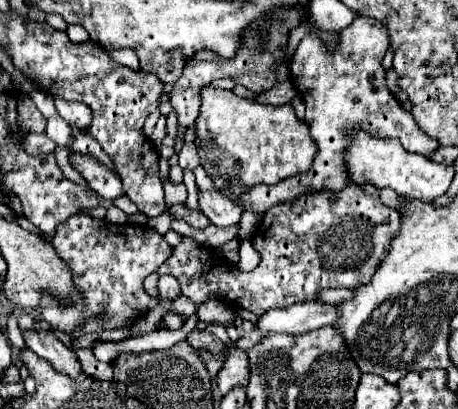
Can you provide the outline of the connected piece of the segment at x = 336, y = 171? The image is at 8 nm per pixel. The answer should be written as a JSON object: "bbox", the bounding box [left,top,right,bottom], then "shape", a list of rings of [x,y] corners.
{"bbox":[239,16,439,214],"shape":[[[367,16],[355,18],[351,26],[339,32],[339,42],[333,50],[329,50],[327,42],[315,34],[307,34],[293,58],[291,58],[291,84],[301,92],[305,100],[305,122],[311,128],[311,136],[317,144],[317,156],[313,160],[313,168],[303,172],[303,176],[291,176],[291,180],[283,180],[283,184],[267,186],[255,184],[255,188],[247,188],[243,196],[239,196],[243,210],[255,210],[265,214],[275,204],[293,204],[299,196],[331,190],[341,192],[349,182],[345,152],[349,144],[347,128],[367,132],[379,138],[397,138],[401,144],[417,154],[431,156],[439,150],[439,140],[431,140],[417,124],[411,112],[407,112],[401,102],[393,96],[385,82],[385,70],[381,68],[381,60],[389,48],[387,28]]]}

